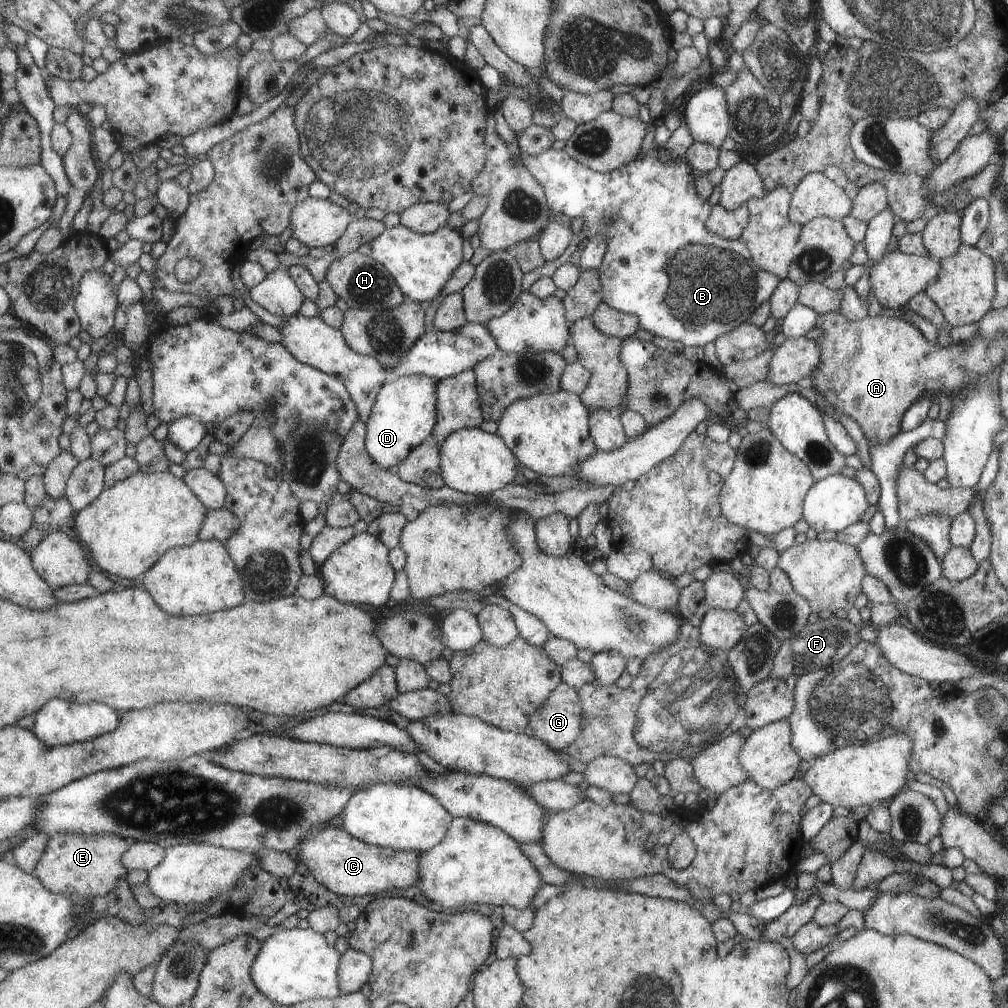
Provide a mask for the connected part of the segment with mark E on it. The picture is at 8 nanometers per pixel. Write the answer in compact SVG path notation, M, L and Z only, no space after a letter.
M57 833L50 837L47 848L38 862L35 874L41 882L54 893L69 895L72 898L100 897L114 891L121 877L125 877L130 870L124 865L124 854L132 847L125 837L118 834L85 834L85 833Z

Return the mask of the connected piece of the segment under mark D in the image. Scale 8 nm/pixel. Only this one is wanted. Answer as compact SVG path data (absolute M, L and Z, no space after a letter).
M403 375L385 382L372 404L371 414L364 422L364 447L375 465L394 469L403 463L412 448L429 436L436 424L436 384L438 380L425 375Z

